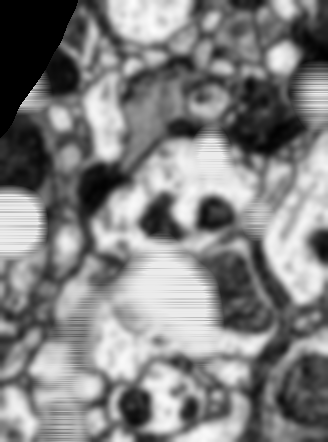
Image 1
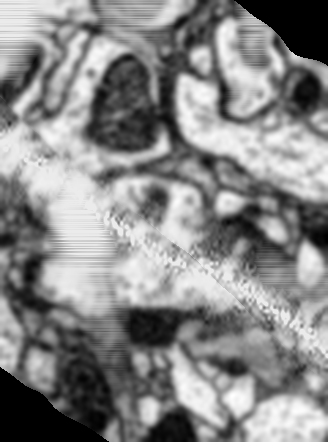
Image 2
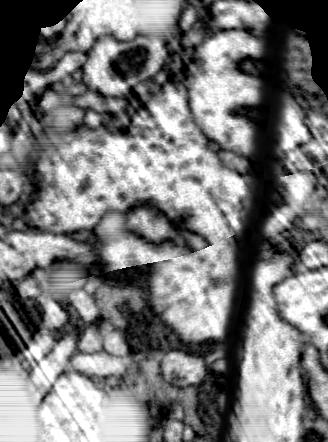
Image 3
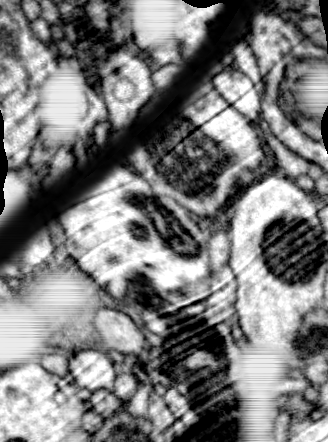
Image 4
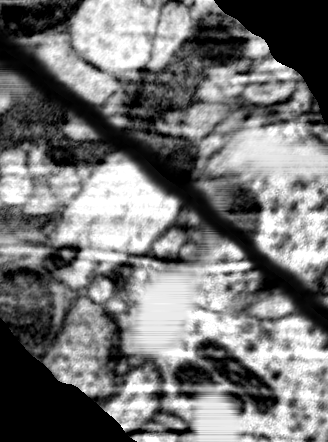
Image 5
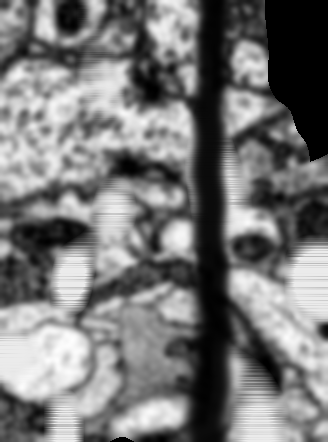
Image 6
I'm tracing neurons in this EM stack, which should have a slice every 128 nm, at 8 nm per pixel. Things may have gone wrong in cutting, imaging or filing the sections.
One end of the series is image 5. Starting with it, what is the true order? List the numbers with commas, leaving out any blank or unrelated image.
5, 6, 3, 2, 1, 4

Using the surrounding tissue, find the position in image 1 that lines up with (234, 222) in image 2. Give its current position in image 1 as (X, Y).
(256, 137)

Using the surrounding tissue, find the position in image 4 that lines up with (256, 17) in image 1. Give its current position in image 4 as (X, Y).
(142, 441)

